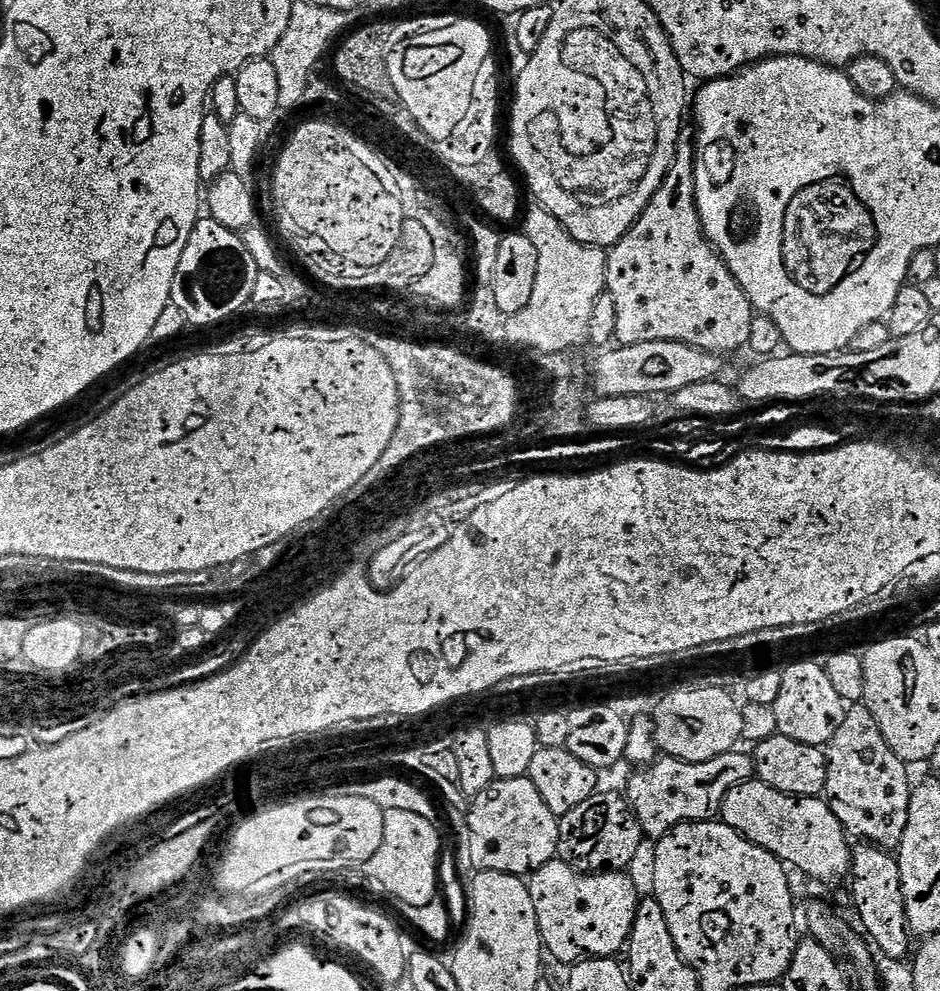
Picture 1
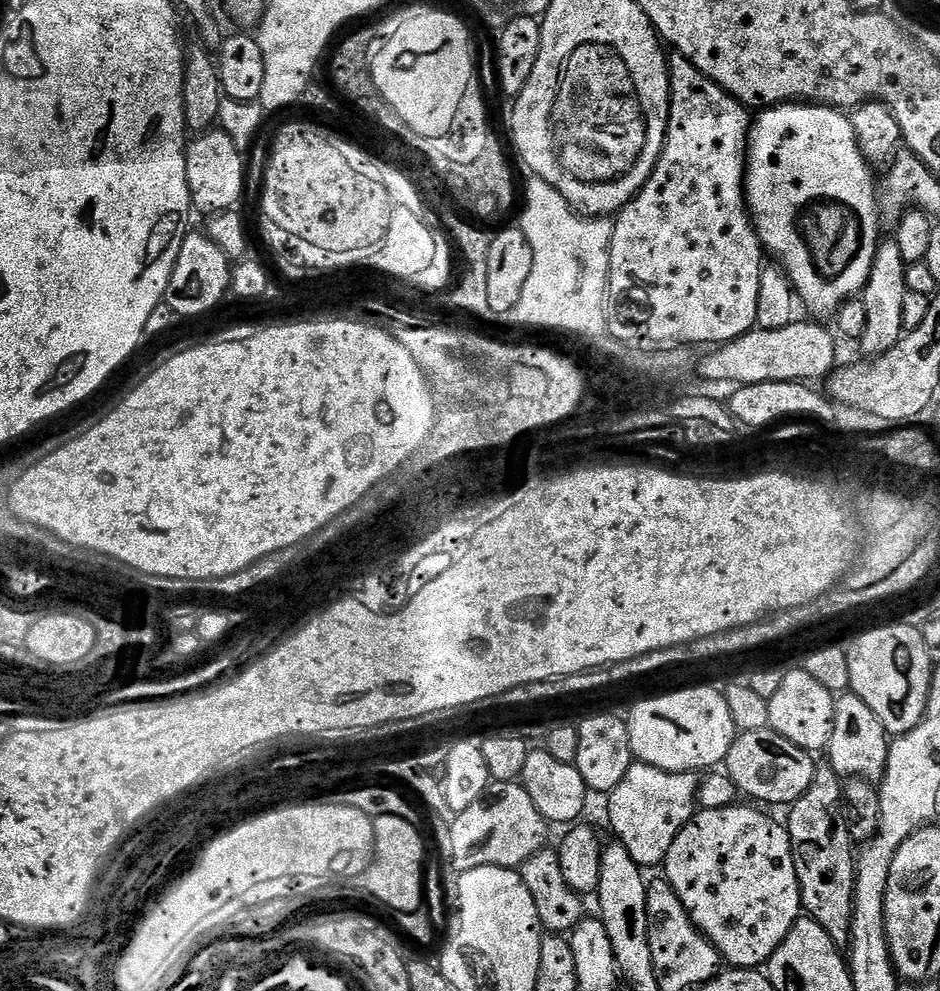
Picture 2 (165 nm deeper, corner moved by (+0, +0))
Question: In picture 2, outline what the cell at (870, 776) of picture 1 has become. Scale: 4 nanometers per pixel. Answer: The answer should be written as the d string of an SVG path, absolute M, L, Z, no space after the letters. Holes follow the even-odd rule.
M855 694L836 696L836 718L834 734L826 749L826 760L841 778L859 778L879 782L888 769L890 734L882 726L878 714L862 702ZM828 756L828 757L827 757Z

